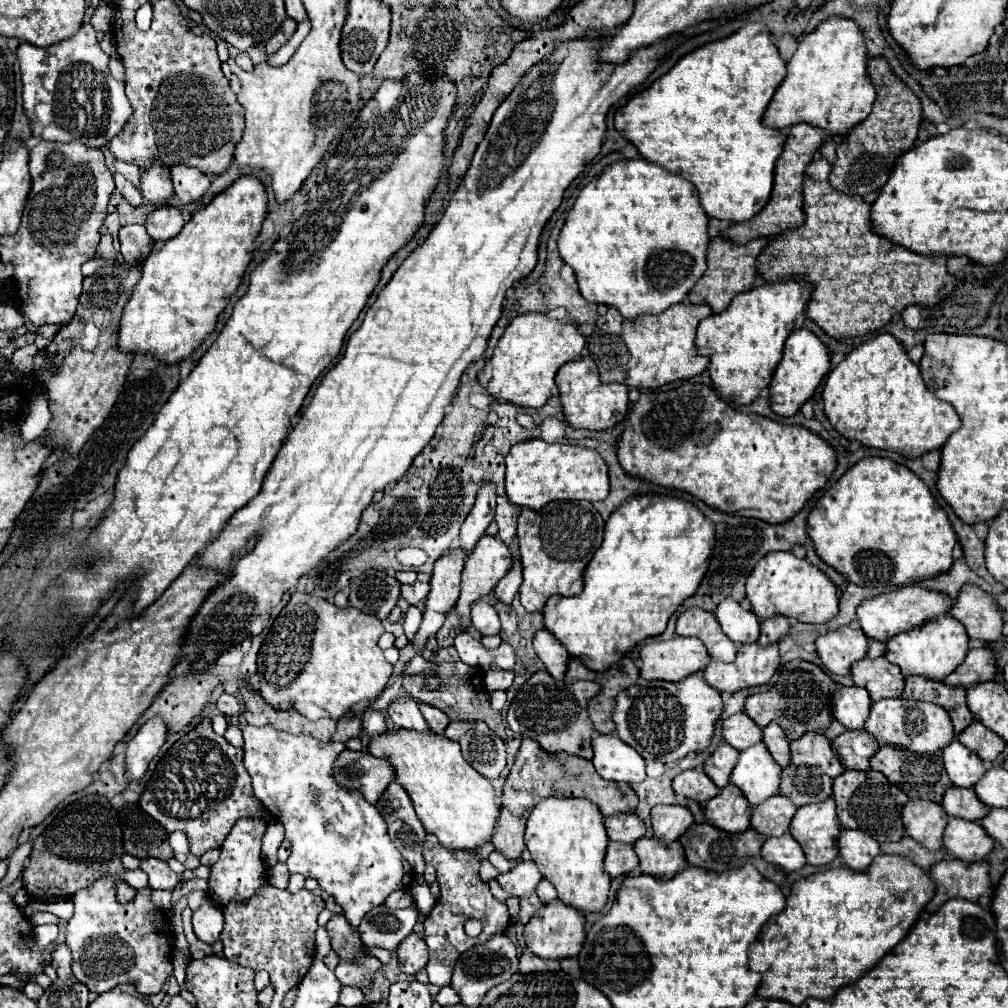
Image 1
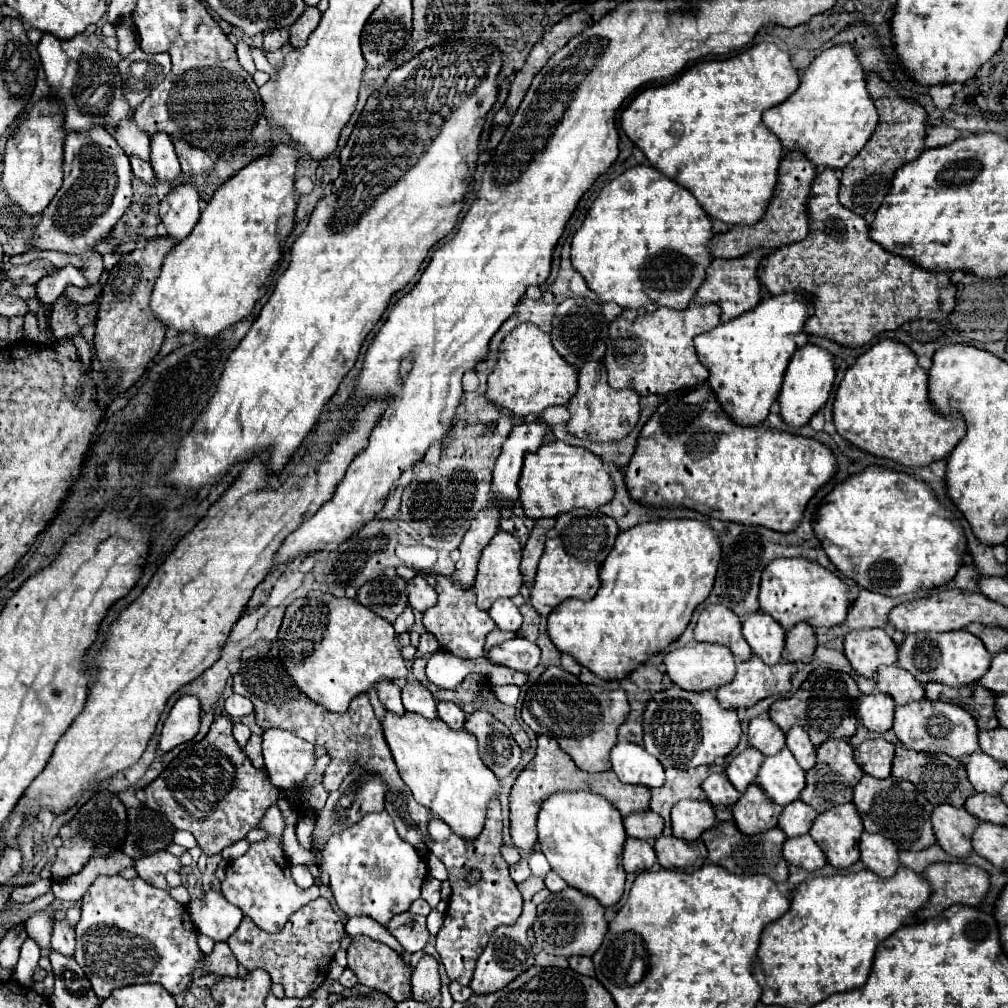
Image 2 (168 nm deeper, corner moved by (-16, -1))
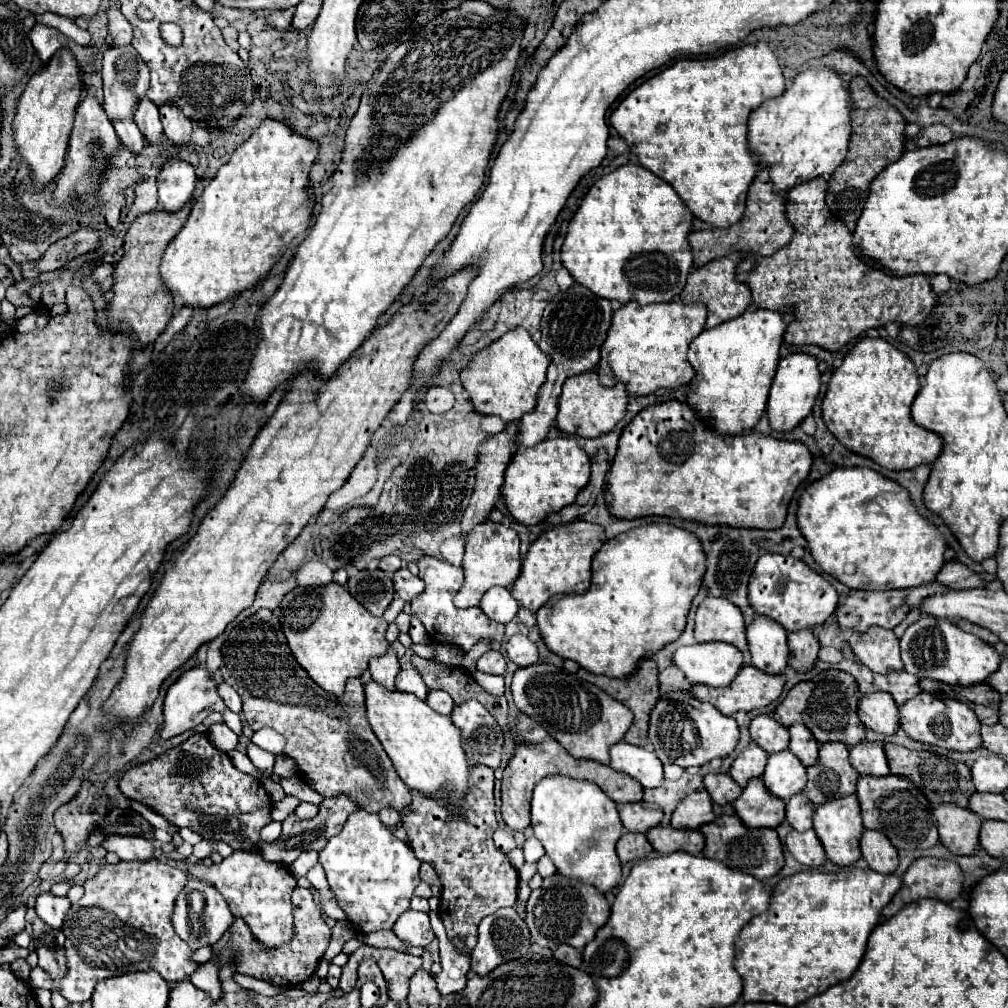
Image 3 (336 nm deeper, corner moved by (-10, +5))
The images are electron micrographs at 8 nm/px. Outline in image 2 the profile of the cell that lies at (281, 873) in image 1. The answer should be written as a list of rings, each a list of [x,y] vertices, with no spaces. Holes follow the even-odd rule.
[[[292,865],[292,877],[300,889],[308,889],[314,883],[314,877],[304,865]]]

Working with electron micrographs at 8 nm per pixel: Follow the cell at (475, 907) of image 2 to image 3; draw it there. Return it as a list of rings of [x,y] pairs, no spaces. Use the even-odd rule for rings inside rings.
[[[472,765],[470,791],[466,791],[466,807],[462,807],[458,815],[450,815],[442,799],[430,799],[414,789],[410,789],[412,803],[400,813],[402,827],[408,833],[408,845],[420,861],[430,863],[436,869],[442,881],[438,913],[446,927],[448,939],[464,955],[470,955],[470,951],[474,949],[478,925],[486,915],[502,907],[516,905],[518,873],[510,865],[508,857],[498,851],[492,841],[498,825],[494,815],[492,791],[494,771],[490,767]]]

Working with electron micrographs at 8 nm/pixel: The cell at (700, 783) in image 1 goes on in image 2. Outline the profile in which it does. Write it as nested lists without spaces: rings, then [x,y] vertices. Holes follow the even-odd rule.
[[[712,773],[702,783],[702,791],[706,793],[706,799],[716,807],[730,807],[738,801],[740,793],[734,789],[734,785],[728,781],[722,773]]]

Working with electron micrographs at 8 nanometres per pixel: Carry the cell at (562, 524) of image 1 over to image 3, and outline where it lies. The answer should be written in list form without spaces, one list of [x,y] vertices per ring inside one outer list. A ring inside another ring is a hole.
[[[574,521],[544,531],[528,549],[520,577],[512,583],[512,597],[526,609],[538,611],[552,595],[560,593],[586,593],[590,587],[590,561],[604,545],[604,529],[594,523]]]

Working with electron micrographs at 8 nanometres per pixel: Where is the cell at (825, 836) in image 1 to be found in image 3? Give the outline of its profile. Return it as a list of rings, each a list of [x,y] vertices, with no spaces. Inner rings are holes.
[[[850,795],[850,797],[842,797],[842,799],[834,799],[834,801],[826,801],[820,807],[816,807],[814,813],[814,831],[818,835],[818,839],[822,841],[826,855],[832,863],[840,865],[840,867],[850,867],[854,865],[860,857],[860,837],[864,833],[864,823],[860,817],[860,807],[858,807],[858,797]]]

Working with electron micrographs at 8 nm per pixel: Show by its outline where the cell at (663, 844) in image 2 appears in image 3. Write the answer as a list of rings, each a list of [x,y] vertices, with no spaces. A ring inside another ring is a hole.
[[[656,825],[646,833],[648,841],[652,843],[656,853],[674,853],[674,851],[686,851],[690,855],[702,855],[704,849],[704,837],[700,831],[686,831],[686,829],[674,829],[674,827],[662,827]]]

